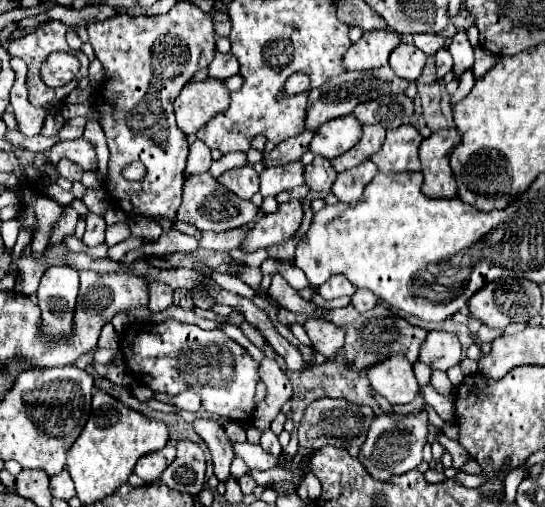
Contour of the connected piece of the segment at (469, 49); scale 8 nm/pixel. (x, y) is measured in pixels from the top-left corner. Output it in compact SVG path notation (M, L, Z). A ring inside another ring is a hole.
M459 30L459 32L453 36L453 42L451 42L449 52L451 52L453 62L455 62L455 66L453 66L455 78L459 78L467 68L473 66L473 46L469 44L465 30Z

